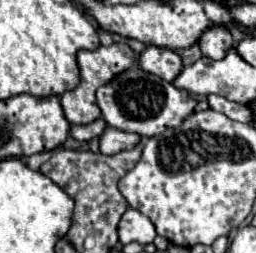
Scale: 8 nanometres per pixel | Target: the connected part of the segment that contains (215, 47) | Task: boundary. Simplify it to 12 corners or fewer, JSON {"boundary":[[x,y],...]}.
{"boundary":[[212,25],[198,45],[202,55],[222,59],[232,45],[224,25]]}

